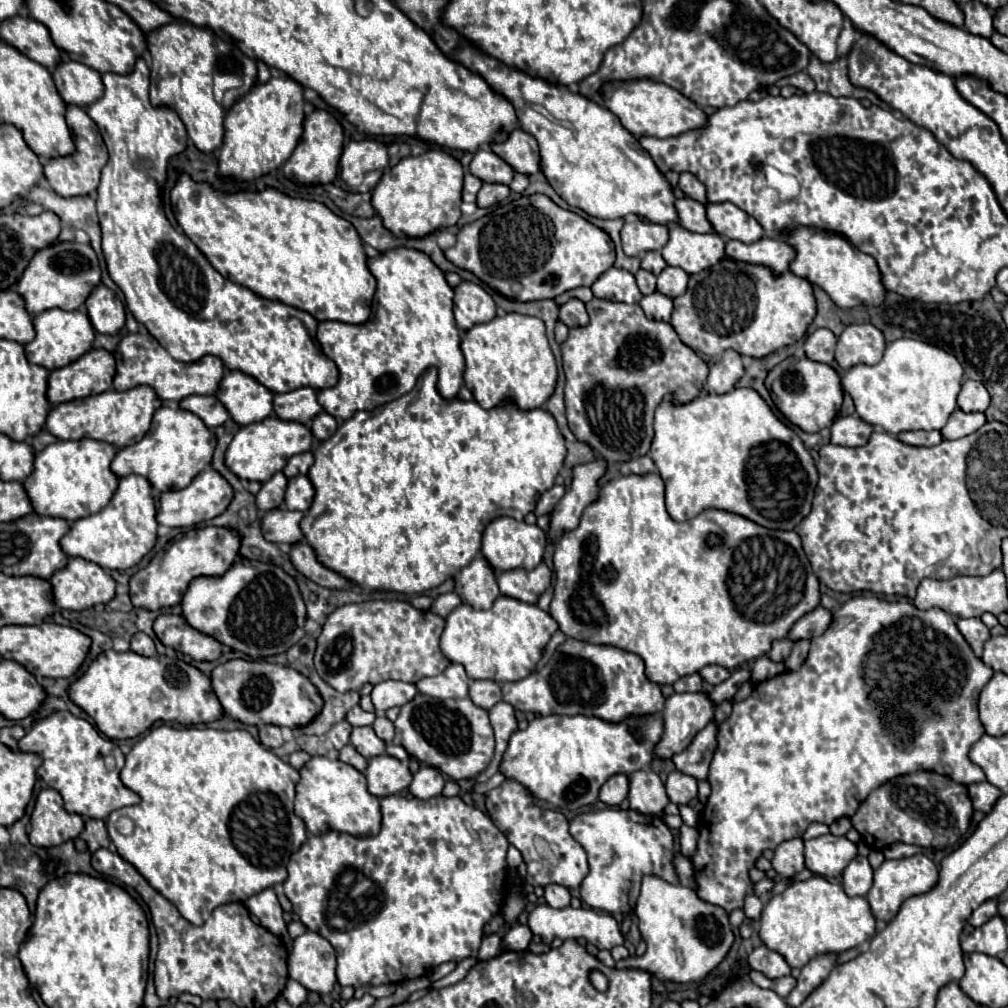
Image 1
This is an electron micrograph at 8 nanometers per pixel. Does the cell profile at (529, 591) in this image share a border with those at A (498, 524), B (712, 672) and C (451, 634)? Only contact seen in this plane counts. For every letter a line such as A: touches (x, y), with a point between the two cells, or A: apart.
A: touches (520, 567)
B: apart
C: touches (517, 599)

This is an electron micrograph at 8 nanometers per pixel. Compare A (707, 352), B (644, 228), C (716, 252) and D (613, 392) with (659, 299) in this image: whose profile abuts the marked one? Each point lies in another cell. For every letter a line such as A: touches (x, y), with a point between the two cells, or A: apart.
A: touches (672, 310)
B: apart
C: apart
D: touches (651, 318)

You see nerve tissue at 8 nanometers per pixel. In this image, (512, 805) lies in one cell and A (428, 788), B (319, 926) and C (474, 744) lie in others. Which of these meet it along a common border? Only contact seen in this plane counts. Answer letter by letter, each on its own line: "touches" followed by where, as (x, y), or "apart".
A: apart
B: touches (498, 828)
C: apart

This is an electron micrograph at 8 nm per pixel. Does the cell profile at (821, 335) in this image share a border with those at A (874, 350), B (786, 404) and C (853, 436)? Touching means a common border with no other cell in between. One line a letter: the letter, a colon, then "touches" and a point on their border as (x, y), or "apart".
A: touches (835, 347)
B: touches (815, 360)
C: apart

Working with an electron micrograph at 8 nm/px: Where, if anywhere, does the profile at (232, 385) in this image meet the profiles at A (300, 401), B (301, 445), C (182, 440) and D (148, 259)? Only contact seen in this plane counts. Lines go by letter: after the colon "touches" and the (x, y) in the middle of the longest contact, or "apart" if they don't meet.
A: touches (272, 404)
B: touches (256, 422)
C: apart
D: touches (253, 377)

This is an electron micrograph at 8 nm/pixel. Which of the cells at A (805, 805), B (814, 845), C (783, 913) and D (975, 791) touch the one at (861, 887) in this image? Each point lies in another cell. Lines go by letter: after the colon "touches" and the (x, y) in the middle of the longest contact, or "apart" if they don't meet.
A: apart
B: touches (846, 866)
C: touches (848, 894)
D: apart

